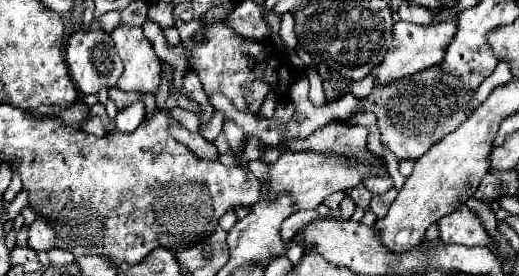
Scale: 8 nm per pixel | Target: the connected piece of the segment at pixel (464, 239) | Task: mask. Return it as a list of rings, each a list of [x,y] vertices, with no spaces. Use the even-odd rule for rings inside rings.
[[[467,205],[453,211],[453,215],[439,219],[439,233],[441,233],[443,243],[457,243],[457,245],[465,245],[465,247],[483,245],[483,247],[491,249],[495,255],[499,255],[495,241],[485,231],[481,219]]]

